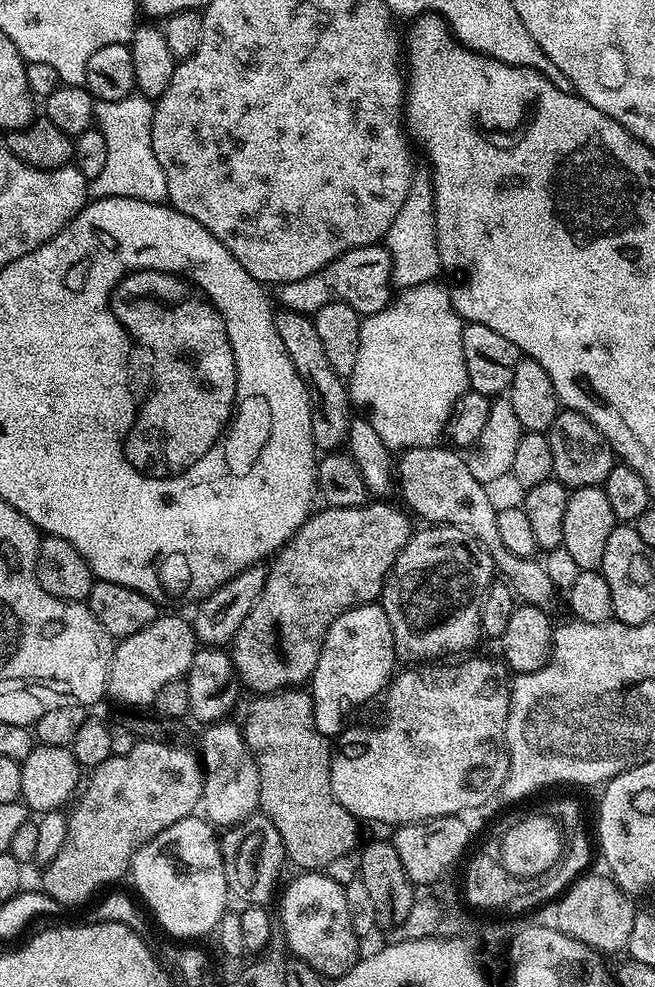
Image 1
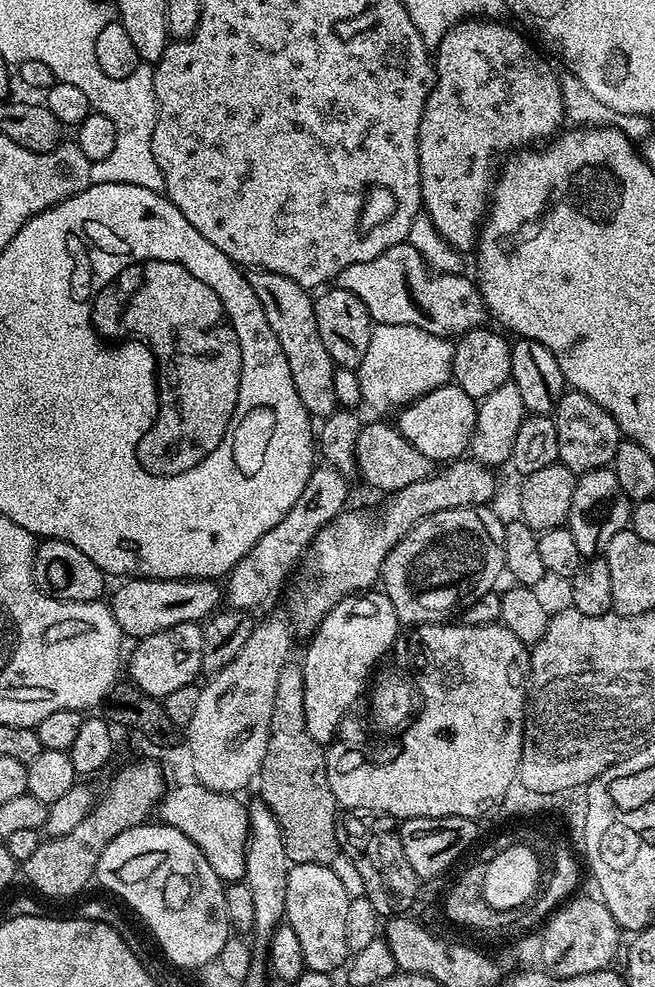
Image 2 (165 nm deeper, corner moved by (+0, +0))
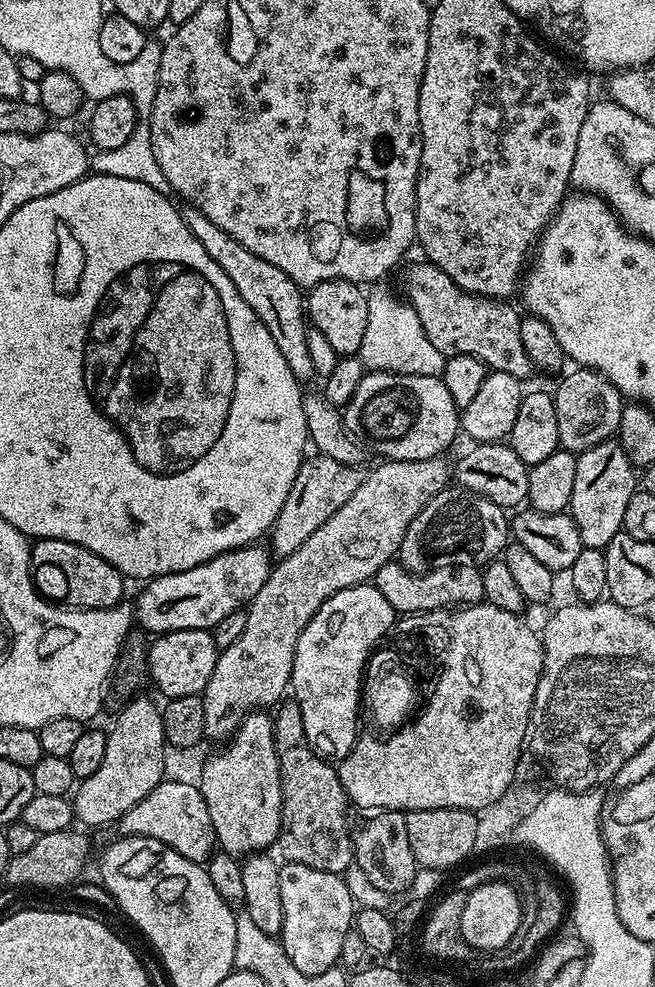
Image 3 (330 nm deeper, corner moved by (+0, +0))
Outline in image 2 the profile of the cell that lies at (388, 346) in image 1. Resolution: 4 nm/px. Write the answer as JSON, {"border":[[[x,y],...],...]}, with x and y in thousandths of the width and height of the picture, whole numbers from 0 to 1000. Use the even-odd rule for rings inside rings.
{"border":[[[574,328],[547,374],[551,406],[574,417],[586,417],[591,413],[627,409],[652,397],[685,388],[692,384],[692,352],[689,343],[664,340],[638,330]]]}

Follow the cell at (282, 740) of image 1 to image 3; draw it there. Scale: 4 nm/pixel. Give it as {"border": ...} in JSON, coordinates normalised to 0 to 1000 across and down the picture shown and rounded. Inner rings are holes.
{"border":[[[435,708],[420,718],[415,734],[417,750],[429,776],[424,860],[427,859],[429,865],[435,867],[432,870],[441,875],[524,886],[539,878],[540,868],[534,830],[531,831],[534,812],[519,791],[519,783],[473,756],[467,740],[461,736],[461,719],[450,708]]]}

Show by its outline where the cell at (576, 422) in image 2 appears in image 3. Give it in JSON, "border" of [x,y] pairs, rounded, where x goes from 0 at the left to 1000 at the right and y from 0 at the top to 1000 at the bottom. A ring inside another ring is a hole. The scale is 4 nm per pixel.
{"border":[[[884,371],[872,375],[853,382],[855,390],[846,393],[846,416],[852,419],[855,454],[884,460],[942,441],[956,405],[916,377]]]}

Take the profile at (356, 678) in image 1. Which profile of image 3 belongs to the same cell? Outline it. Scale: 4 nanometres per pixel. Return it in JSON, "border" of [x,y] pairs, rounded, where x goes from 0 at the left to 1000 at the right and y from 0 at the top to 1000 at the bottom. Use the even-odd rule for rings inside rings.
{"border":[[[557,590],[505,604],[485,618],[485,622],[473,626],[467,638],[458,640],[455,655],[449,659],[443,701],[461,719],[461,736],[473,756],[502,772],[528,769],[545,752],[544,728],[553,725],[556,678],[563,665],[579,653],[574,651],[597,638],[603,628],[608,628],[608,621],[595,614],[595,610],[589,610],[589,606],[583,606],[583,602],[566,591]]]}

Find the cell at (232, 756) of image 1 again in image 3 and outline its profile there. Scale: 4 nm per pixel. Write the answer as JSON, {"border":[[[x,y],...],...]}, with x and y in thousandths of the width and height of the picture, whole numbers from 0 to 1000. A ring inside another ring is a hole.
{"border":[[[670,461],[649,466],[580,468],[563,482],[560,479],[551,485],[547,496],[534,501],[534,509],[528,509],[522,517],[498,525],[498,529],[492,529],[492,533],[485,533],[485,537],[479,537],[479,541],[473,541],[473,545],[467,545],[467,549],[461,549],[449,561],[432,564],[417,574],[406,590],[400,590],[400,598],[394,598],[394,602],[388,602],[376,614],[376,638],[369,638],[357,655],[340,658],[331,664],[327,683],[321,683],[321,691],[315,691],[311,696],[308,704],[319,747],[353,747],[376,724],[392,719],[414,718],[435,704],[432,701],[446,691],[449,659],[455,655],[458,640],[467,638],[473,626],[485,622],[485,618],[505,604],[544,592],[566,589],[574,580],[583,578],[583,573],[600,570],[614,553],[614,545],[620,545],[626,529],[632,529],[641,518],[675,495],[685,493],[692,485],[692,475],[678,465],[676,461]]]}

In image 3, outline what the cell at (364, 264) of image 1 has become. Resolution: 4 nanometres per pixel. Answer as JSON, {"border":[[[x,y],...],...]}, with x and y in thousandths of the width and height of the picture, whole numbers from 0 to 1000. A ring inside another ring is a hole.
{"border":[[[652,265],[632,268],[617,288],[623,291],[621,307],[638,318],[644,334],[650,334],[650,342],[663,347],[663,355],[669,355],[681,363],[721,360],[750,376],[785,379],[785,383],[797,387],[805,386],[806,380],[814,380],[812,364],[797,351],[795,317],[786,316],[780,307],[708,296],[692,286],[687,278]]]}

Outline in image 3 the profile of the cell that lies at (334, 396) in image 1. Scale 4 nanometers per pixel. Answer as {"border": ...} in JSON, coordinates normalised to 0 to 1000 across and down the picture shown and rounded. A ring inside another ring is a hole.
{"border":[[[282,210],[278,218],[296,241],[308,245],[315,257],[321,257],[321,261],[327,261],[327,265],[333,265],[333,270],[345,274],[363,298],[369,298],[369,302],[391,316],[391,320],[406,330],[406,334],[412,334],[412,342],[418,342],[418,351],[424,351],[431,363],[437,363],[437,371],[443,371],[453,385],[469,387],[470,384],[478,384],[482,376],[479,366],[473,363],[472,348],[467,347],[473,325],[467,319],[467,300],[458,289],[450,288],[443,278],[406,265],[406,261],[394,261],[394,257],[382,257],[382,253],[376,253],[369,245],[351,241],[345,233],[327,229],[327,225],[321,225],[321,221],[308,218],[301,211]]]}

